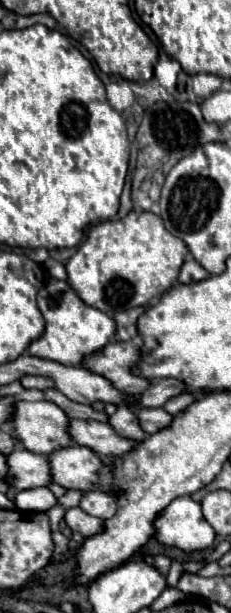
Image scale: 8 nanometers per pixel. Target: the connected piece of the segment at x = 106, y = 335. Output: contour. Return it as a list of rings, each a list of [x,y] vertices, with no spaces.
[[[51,278],[37,294],[39,312],[45,318],[45,332],[41,338],[31,342],[29,352],[43,360],[53,360],[65,366],[79,366],[85,356],[101,352],[109,342],[113,342],[117,324],[105,312],[87,306],[77,292],[69,286],[69,282]]]

